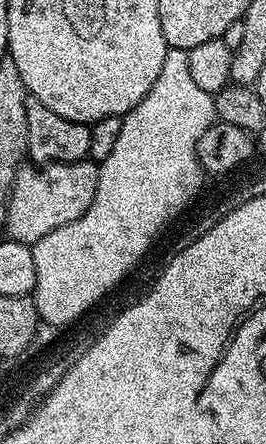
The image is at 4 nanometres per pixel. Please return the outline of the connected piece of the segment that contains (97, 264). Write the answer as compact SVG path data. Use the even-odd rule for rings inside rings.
M169 48L166 62L162 62L162 71L154 86L150 86L146 98L122 117L114 150L99 161L97 193L90 208L77 221L58 226L31 245L36 271L36 312L45 325L67 329L85 313L91 313L97 307L95 304L115 284L122 283L124 275L147 254L156 235L199 194L206 173L196 154L198 142L218 119L214 96L190 78L188 51L186 48Z

